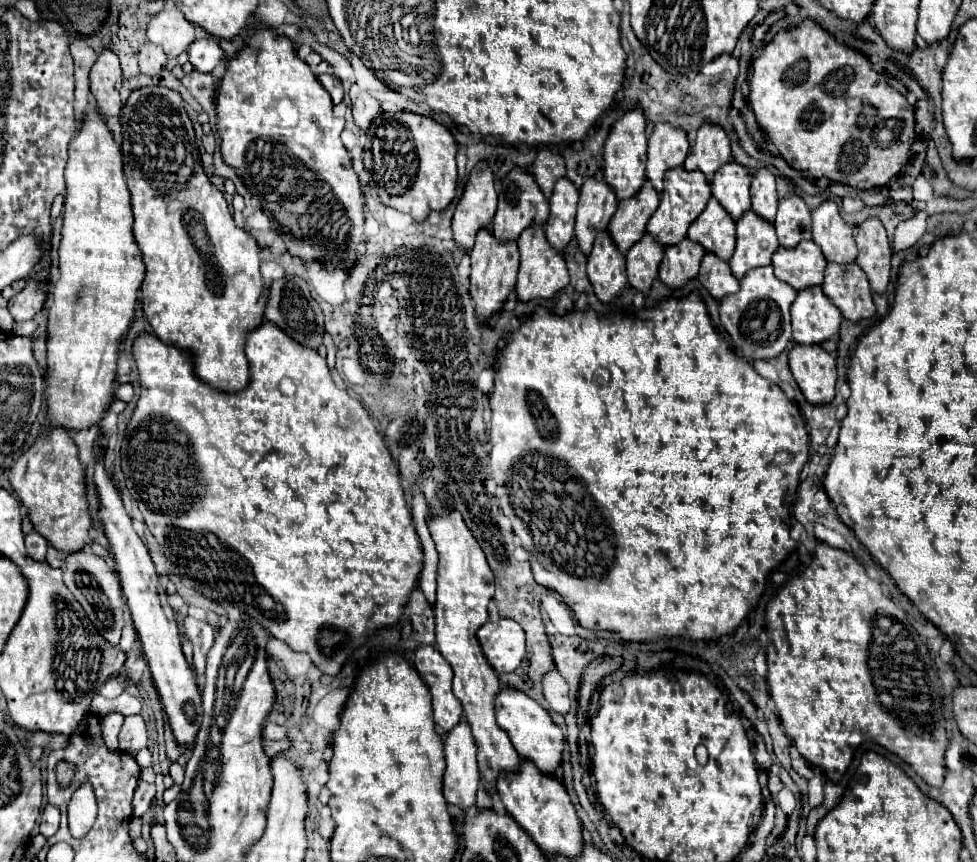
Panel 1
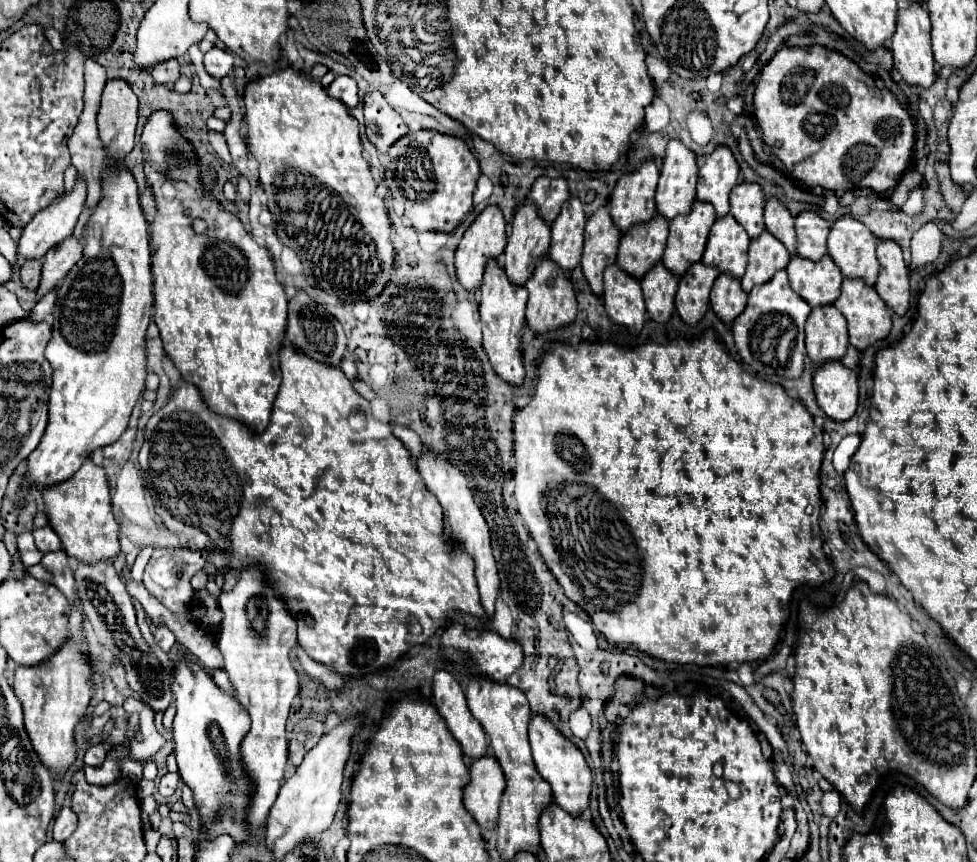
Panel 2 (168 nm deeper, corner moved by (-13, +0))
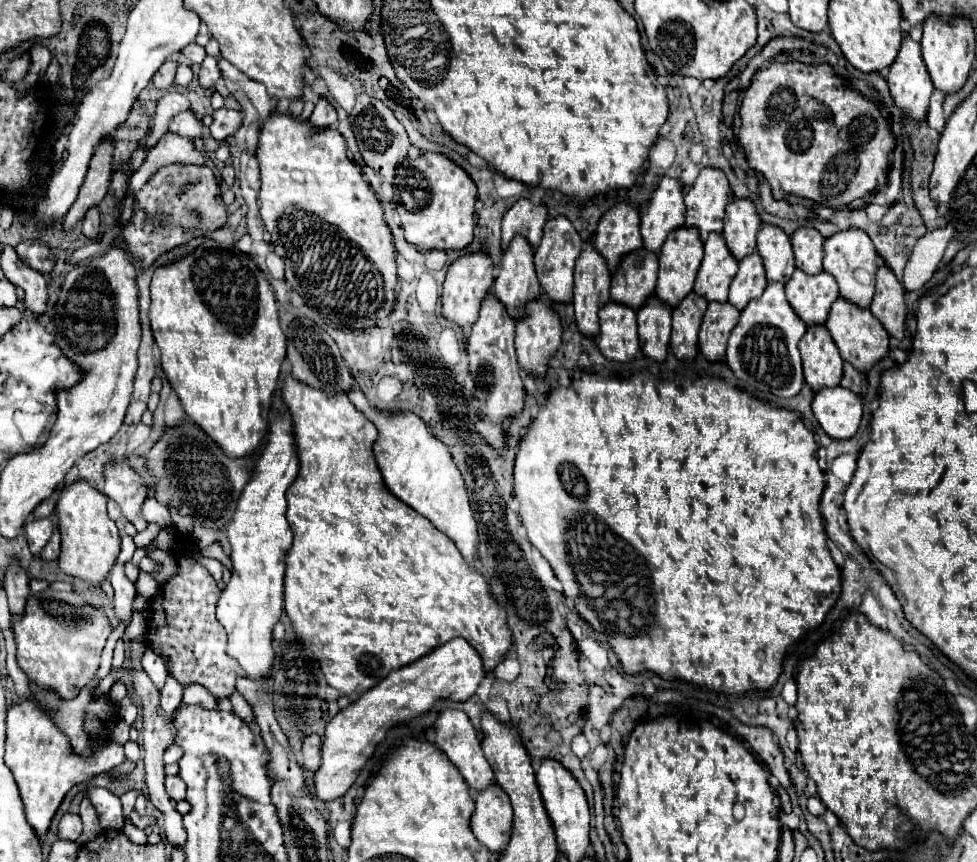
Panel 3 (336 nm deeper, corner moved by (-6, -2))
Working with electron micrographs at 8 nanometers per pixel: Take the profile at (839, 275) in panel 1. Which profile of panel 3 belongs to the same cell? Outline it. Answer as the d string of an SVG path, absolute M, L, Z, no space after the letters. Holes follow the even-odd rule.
M838 298L834 302L834 306L830 310L830 316L826 320L826 328L828 328L830 336L834 338L834 344L838 346L842 360L852 364L860 372L868 372L878 360L888 356L890 336L884 330L884 326L868 310L862 310L854 304L846 302L844 298Z

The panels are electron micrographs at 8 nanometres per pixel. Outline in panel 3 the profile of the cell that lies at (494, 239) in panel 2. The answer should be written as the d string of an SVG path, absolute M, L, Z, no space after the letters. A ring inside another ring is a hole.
M484 252L468 254L452 262L442 286L442 318L446 318L450 324L454 324L460 330L470 328L478 320L478 312L484 296L492 290L492 284L494 284L492 272L494 272L492 260Z

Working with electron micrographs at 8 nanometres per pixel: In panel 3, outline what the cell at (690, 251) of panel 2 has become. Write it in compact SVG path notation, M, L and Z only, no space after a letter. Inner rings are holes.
M678 228L678 230L670 232L658 254L660 272L658 272L658 284L656 284L656 298L670 308L676 308L680 304L680 300L684 300L694 288L696 272L702 262L702 242L698 238L698 232L694 232L694 230L696 228Z

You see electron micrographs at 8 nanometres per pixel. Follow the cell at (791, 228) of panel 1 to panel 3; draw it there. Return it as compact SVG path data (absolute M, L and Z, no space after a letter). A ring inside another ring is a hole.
M798 228L792 236L796 268L806 274L822 272L822 244L824 238L814 228Z

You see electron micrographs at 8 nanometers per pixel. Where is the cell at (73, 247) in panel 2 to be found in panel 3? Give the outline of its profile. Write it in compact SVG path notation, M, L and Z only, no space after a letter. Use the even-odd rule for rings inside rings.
M104 140L96 148L96 154L94 154L88 174L86 174L86 180L80 188L80 194L64 218L64 234L68 234L68 230L74 228L78 220L82 220L82 216L86 214L86 210L90 206L98 204L106 196L106 190L108 190L108 184L112 178L112 172L110 172L112 150L114 150L114 146L110 140Z

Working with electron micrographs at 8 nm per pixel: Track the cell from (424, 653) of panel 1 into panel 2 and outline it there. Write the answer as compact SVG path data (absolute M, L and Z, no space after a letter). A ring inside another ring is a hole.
M435 670L433 678L433 702L439 714L445 718L449 732L461 744L465 756L479 758L485 754L487 738L481 724L473 718L463 688L449 670Z

